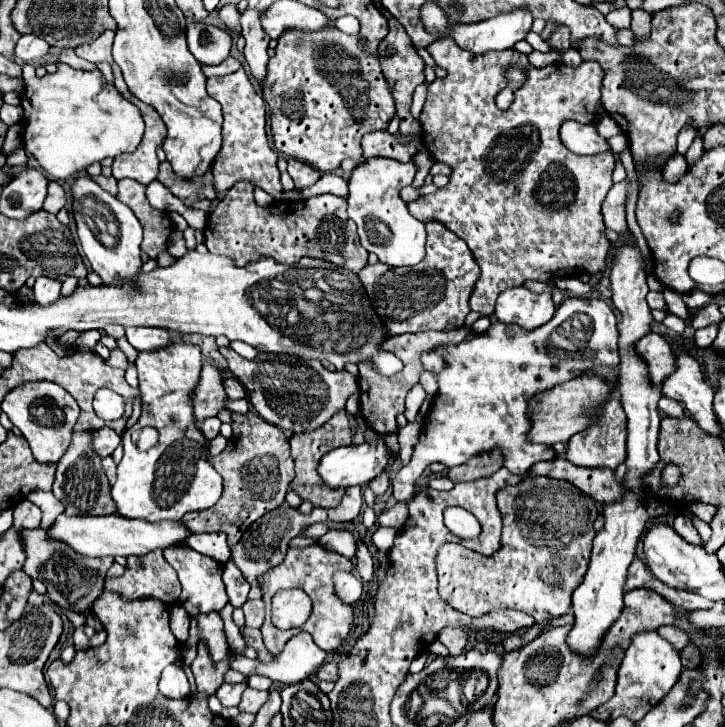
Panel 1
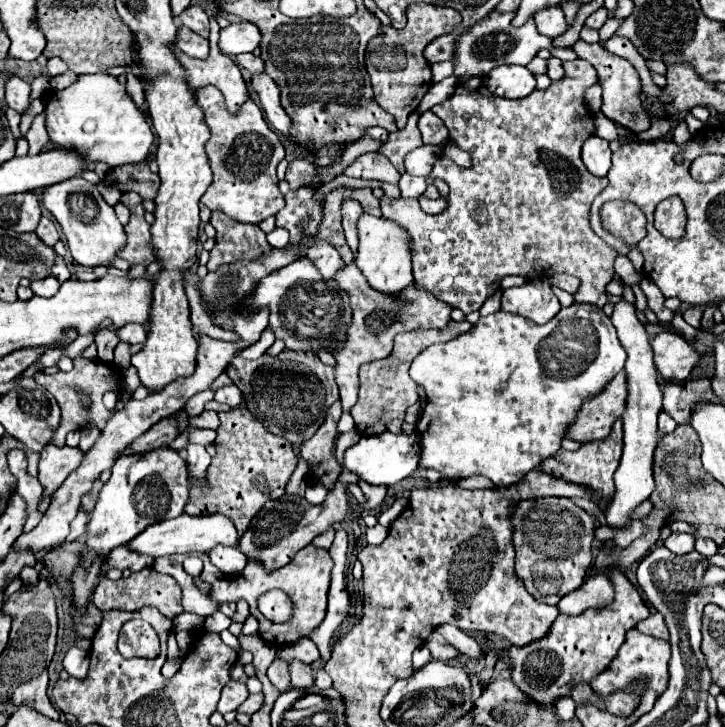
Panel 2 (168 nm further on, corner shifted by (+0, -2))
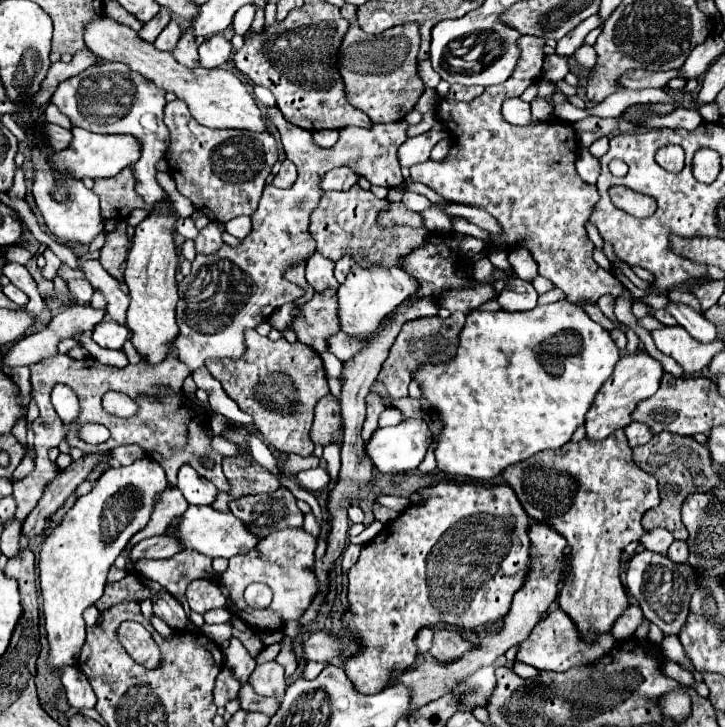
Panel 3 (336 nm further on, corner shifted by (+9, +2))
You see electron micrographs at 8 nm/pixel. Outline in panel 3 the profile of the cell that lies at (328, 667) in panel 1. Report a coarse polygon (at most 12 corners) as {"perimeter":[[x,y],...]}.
{"perimeter":[[257,665],[249,685],[263,697],[283,699],[283,667]]}

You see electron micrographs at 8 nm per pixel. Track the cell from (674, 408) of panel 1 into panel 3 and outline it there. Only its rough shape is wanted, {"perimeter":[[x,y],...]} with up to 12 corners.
{"perimeter":[[631,423],[625,437],[631,449],[651,441],[647,425]]}

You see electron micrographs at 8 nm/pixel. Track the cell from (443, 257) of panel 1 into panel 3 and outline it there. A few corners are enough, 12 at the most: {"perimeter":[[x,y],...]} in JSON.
{"perimeter":[[313,253],[307,259],[307,281],[317,291],[337,289],[335,263]]}

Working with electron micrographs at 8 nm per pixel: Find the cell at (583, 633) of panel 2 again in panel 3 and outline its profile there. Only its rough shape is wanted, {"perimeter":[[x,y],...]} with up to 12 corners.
{"perimeter":[[623,429],[501,473],[567,539],[559,607],[595,639],[627,609],[623,547],[657,481]]}

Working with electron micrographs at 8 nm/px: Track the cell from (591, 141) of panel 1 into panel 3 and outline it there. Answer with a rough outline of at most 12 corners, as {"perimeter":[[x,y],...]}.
{"perimeter":[[581,149],[577,173],[585,183],[595,185],[599,177],[599,161]]}

